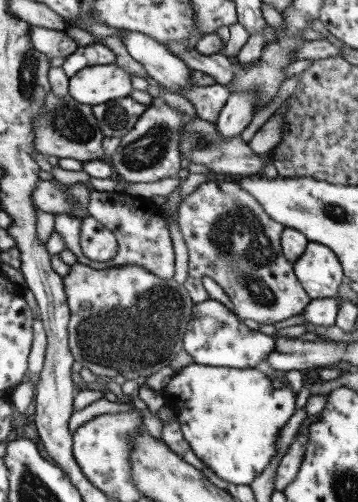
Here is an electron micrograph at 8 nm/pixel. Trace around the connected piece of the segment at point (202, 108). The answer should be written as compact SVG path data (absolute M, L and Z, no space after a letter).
M215 83L209 86L190 86L182 90L181 96L194 106L197 117L214 124L229 93L227 86Z

